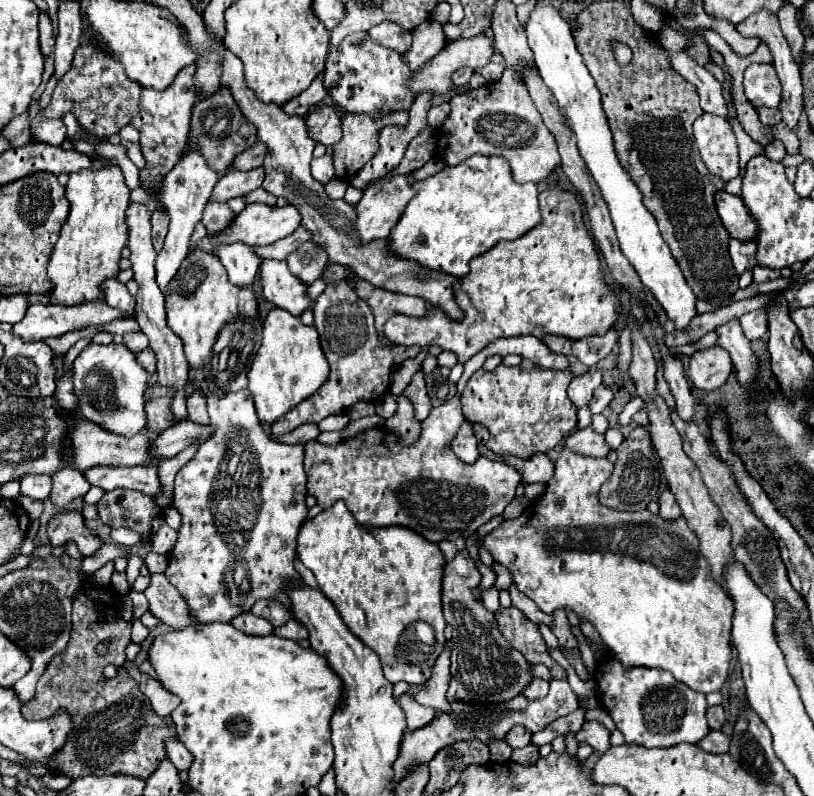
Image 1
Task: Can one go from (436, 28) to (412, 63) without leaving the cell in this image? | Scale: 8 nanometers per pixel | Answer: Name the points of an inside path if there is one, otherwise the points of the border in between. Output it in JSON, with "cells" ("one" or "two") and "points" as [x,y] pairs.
{"cells":"one","points":[[425,53]]}

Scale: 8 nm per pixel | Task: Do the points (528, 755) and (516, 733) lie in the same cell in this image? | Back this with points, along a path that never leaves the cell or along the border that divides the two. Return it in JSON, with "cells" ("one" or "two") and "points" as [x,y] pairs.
{"cells":"two","points":[[514,750],[526,747],[527,745],[529,745],[529,743],[532,742]]}

